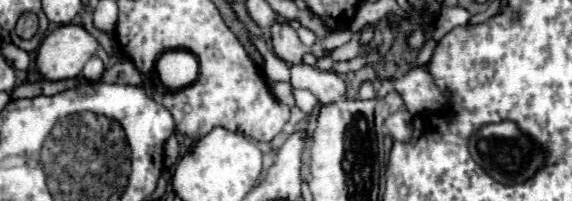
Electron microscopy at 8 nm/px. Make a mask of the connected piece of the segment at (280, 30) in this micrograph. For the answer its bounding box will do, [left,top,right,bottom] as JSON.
[272,23,306,65]

